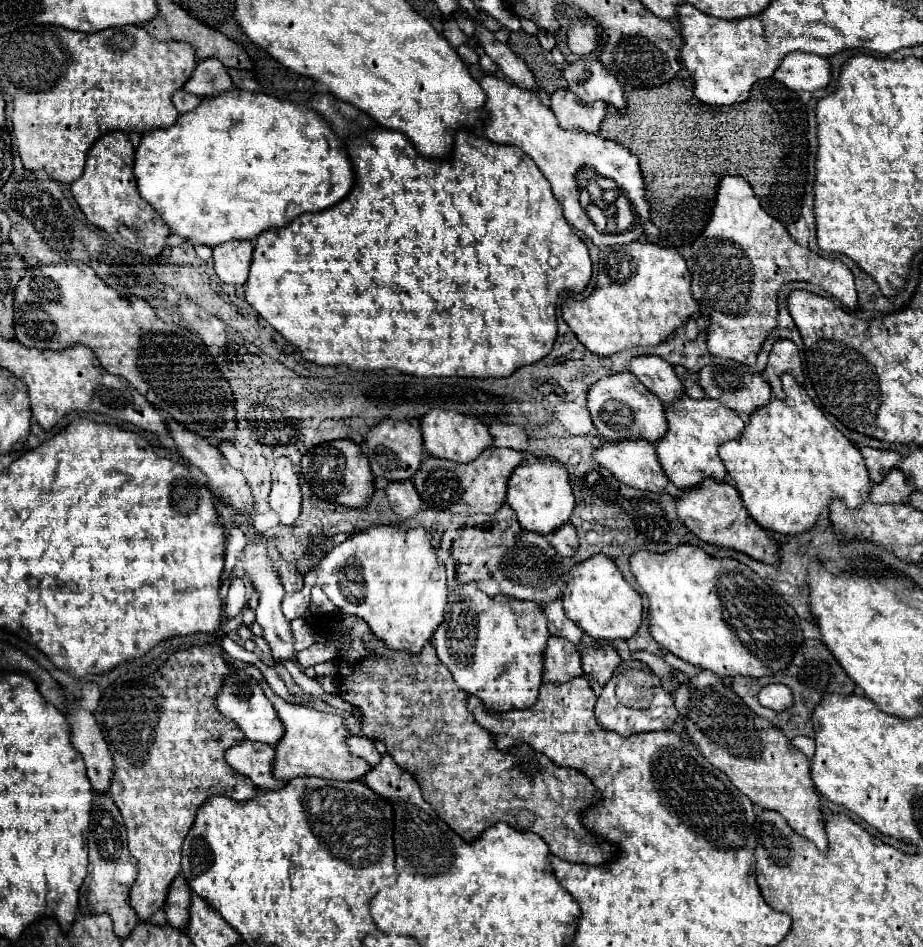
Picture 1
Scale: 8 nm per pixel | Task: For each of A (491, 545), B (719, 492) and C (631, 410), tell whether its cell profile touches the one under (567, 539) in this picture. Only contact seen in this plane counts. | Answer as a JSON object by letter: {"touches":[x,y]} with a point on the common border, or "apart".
{"A":{"touches":[554,548]},"B":"apart","C":"apart"}

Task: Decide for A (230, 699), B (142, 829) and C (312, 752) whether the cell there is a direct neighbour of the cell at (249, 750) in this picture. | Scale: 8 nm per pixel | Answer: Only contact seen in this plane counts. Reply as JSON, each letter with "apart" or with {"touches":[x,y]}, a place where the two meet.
{"A":{"touches":[260,742]},"B":{"touches":[234,769]},"C":{"touches":[272,768]}}

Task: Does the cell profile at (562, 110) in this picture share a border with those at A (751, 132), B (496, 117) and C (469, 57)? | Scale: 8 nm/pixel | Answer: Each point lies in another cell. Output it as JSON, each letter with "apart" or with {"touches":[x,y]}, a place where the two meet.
{"A":{"touches":[603,120]},"B":{"touches":[564,127]},"C":"apart"}

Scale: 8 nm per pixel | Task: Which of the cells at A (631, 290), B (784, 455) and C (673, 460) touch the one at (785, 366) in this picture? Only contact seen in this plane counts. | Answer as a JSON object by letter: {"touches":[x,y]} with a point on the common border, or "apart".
{"A":"apart","B":{"touches":[782,385]},"C":"apart"}

